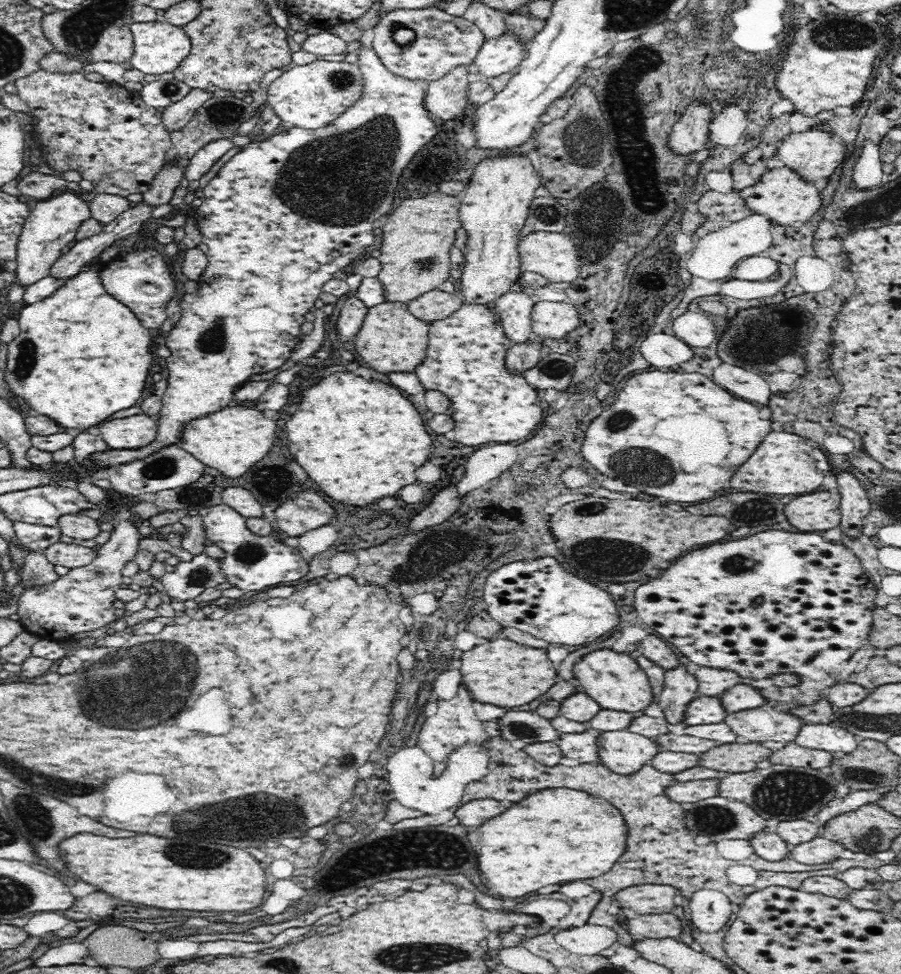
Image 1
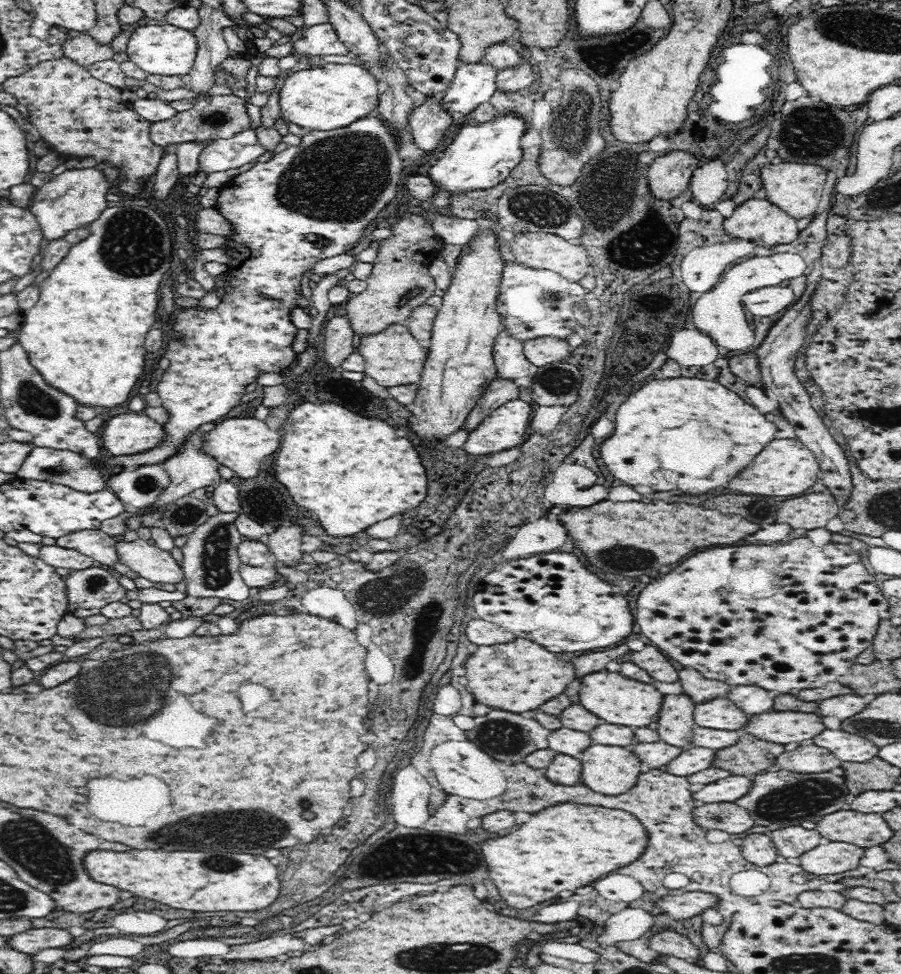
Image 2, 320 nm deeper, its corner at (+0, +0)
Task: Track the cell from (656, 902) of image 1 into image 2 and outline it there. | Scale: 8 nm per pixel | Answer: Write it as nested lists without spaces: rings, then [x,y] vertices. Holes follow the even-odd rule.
[[[681,890],[662,896],[654,905],[660,912],[669,914],[675,920],[692,918],[701,915],[708,908],[718,906],[718,896],[696,890]]]

